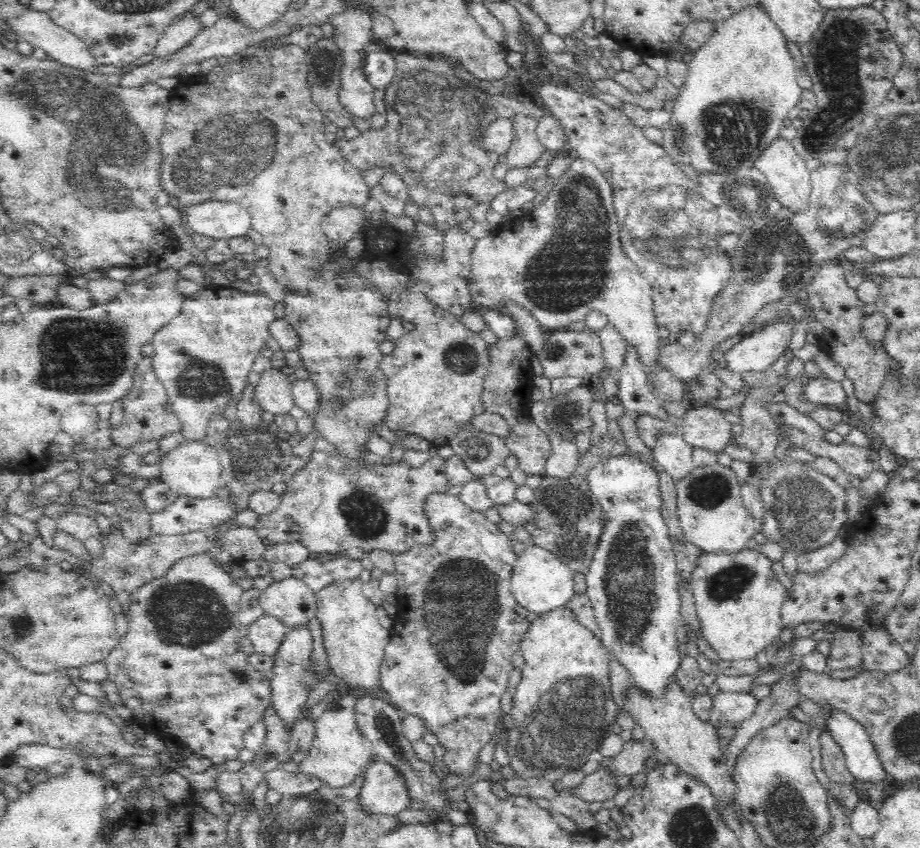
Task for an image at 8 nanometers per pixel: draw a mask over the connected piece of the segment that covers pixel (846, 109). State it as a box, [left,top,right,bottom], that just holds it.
[791,5,903,161]

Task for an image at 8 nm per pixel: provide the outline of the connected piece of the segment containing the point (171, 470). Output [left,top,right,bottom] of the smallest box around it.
[158,440,222,498]

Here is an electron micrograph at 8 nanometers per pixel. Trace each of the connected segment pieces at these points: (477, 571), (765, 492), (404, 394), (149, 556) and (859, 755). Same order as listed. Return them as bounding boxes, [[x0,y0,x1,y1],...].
[[379,493,530,786],[722,442,847,556],[378,292,491,447],[94,524,220,618],[825,707,889,782]]

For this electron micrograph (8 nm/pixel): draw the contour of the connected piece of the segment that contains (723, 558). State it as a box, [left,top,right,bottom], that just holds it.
[691,549,787,662]

